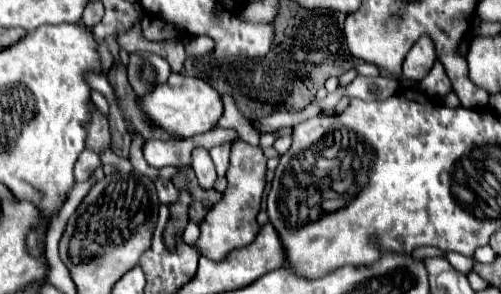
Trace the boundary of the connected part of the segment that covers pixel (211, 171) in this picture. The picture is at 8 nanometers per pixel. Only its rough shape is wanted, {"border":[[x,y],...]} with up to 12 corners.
{"border":[[208,149],[192,151],[192,169],[202,189],[214,187],[216,169]]}

